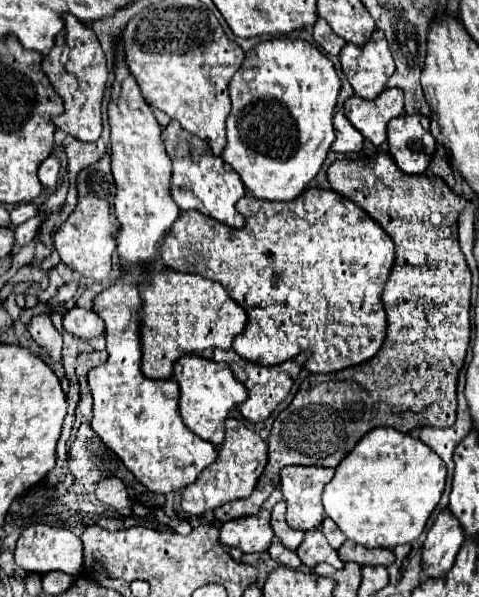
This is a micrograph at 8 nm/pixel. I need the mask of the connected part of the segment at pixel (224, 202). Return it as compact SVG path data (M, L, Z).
M172 120L164 128L162 140L164 140L168 156L172 158L172 184L170 184L172 190L170 192L174 202L180 206L180 210L198 210L204 216L210 216L226 226L242 228L244 218L236 212L234 206L244 196L246 186L242 186L242 180L238 178L238 174L234 174L234 170L230 170L230 166L226 166L222 158L214 158L210 146L204 140L186 132L176 120Z

